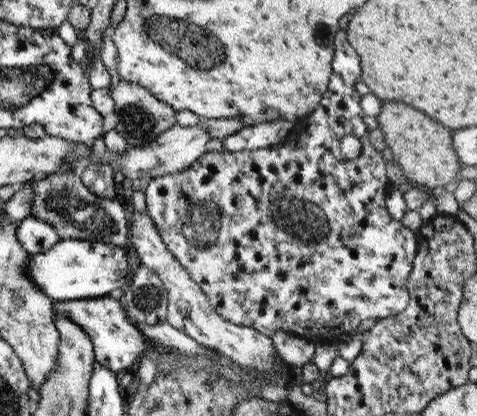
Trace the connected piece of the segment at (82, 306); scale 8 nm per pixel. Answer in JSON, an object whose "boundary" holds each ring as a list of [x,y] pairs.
{"boundary":[[[107,295],[89,299],[58,301],[53,302],[52,305],[53,318],[55,315],[59,315],[59,317],[63,315],[83,329],[91,341],[94,361],[109,371],[114,373],[127,371],[135,359],[139,358],[141,351],[157,350],[158,344],[145,341],[140,333],[141,329],[138,329],[127,319],[127,313],[123,311],[121,300]]]}

